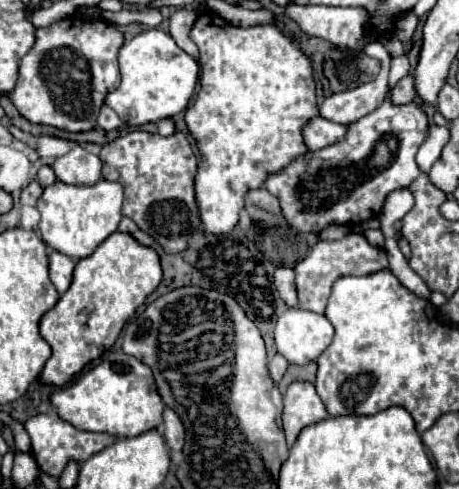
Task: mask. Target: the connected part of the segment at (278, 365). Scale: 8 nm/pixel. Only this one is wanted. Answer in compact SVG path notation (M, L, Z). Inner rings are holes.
M279 353L269 361L269 373L271 373L271 377L275 379L275 383L279 383L279 379L283 377L283 373L285 373L287 367L289 367L287 359L285 359L283 355L279 355Z

